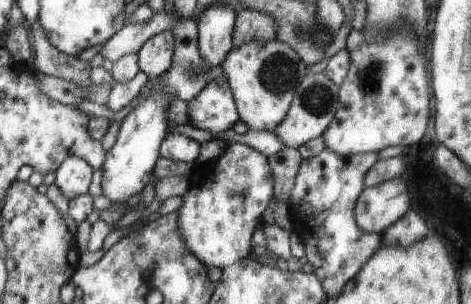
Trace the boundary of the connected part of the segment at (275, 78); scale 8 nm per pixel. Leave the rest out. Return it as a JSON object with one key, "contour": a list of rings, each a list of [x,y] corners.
{"contour":[[[276,38],[261,42],[251,40],[227,52],[221,64],[222,73],[228,78],[236,97],[240,120],[251,130],[276,130],[288,114],[299,91],[299,84],[307,76],[307,64],[288,43]]]}

